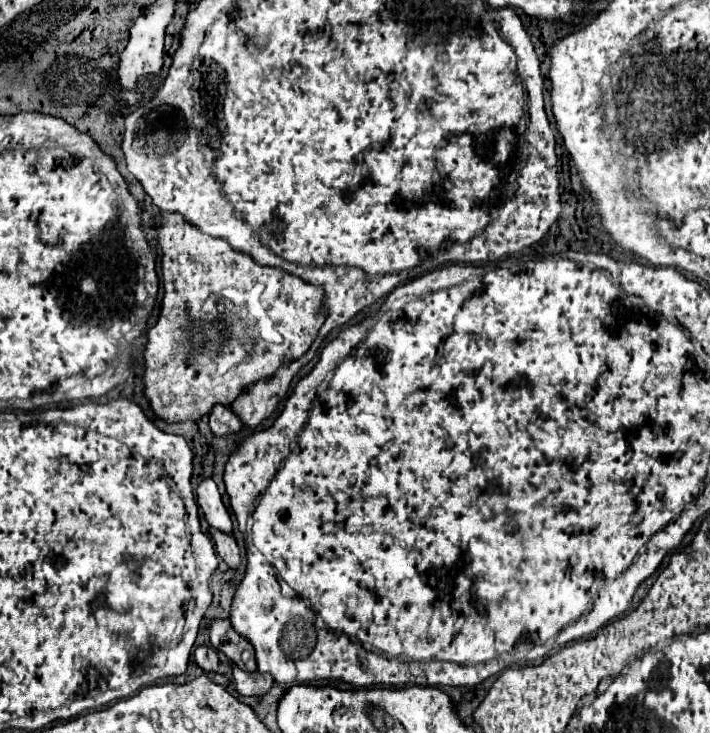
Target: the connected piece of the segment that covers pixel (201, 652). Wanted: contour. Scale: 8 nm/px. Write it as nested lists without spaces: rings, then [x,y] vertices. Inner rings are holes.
[[[206,645],[198,647],[194,651],[194,661],[206,673],[216,673],[218,671],[218,653],[212,647],[206,647]]]

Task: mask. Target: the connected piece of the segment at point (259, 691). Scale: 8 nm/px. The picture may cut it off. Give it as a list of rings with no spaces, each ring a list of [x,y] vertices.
[[[234,667],[234,685],[242,697],[264,697],[272,689],[274,681],[272,677],[262,675],[258,671],[252,673],[252,677],[248,677],[248,673]]]

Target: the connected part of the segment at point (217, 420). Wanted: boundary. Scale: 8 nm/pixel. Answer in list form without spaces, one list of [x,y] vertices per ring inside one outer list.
[[[216,405],[216,409],[212,409],[212,413],[210,413],[210,429],[218,437],[226,437],[226,435],[238,433],[242,429],[242,425],[228,407]]]

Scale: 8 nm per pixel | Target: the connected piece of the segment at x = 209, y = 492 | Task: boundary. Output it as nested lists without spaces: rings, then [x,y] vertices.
[[[206,479],[198,485],[198,505],[200,509],[204,511],[204,517],[206,521],[222,531],[222,533],[228,533],[232,535],[232,521],[230,521],[230,513],[226,509],[226,505],[222,503],[222,497],[218,493],[218,487],[212,479]]]

